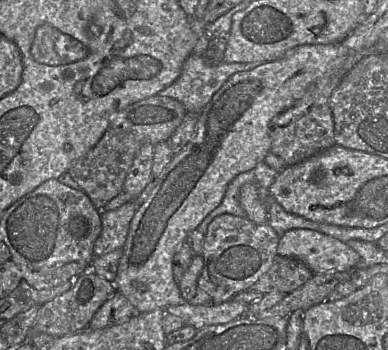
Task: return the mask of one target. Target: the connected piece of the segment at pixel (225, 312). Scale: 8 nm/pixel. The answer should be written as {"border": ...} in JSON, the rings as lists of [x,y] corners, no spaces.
{"border":[[[234,298],[211,305],[193,305],[183,302],[165,309],[166,313],[175,315],[183,320],[185,325],[190,325],[197,330],[211,325],[229,323],[239,317],[246,316],[249,305]]]}

